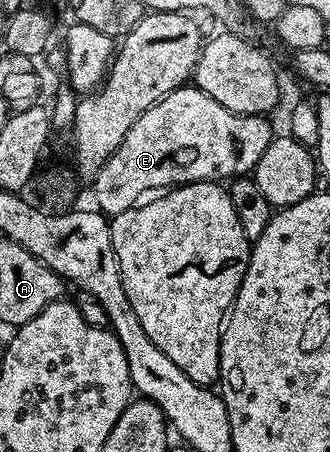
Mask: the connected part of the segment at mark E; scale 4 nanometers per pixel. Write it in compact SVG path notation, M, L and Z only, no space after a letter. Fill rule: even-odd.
M197 88L175 89L161 98L156 105L149 107L149 111L145 111L145 115L141 115L141 119L137 119L137 123L129 127L129 135L121 139L121 147L113 151L105 167L101 167L101 171L93 178L96 201L94 204L100 213L114 215L135 208L140 204L141 198L152 191L163 191L168 187L188 185L194 181L219 183L224 180L222 177L234 179L250 174L261 155L265 155L265 147L269 147L273 139L271 125L267 120L263 115L241 115L229 111L221 107L217 99L205 95Z

